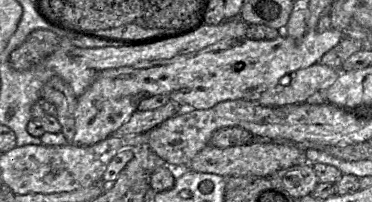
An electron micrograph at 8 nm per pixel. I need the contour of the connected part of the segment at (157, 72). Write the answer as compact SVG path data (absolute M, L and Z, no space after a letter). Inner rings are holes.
M335 29L324 32L309 30L300 38L282 33L273 40L223 39L199 51L174 56L170 59L142 61L131 66L104 69L96 74L92 84L77 97L75 110L75 135L73 143L89 146L109 137L137 110L140 101L146 97L164 94L181 105L191 105L197 110L210 109L226 100L257 100L266 90L274 87L284 76L317 62L335 47L343 35Z

